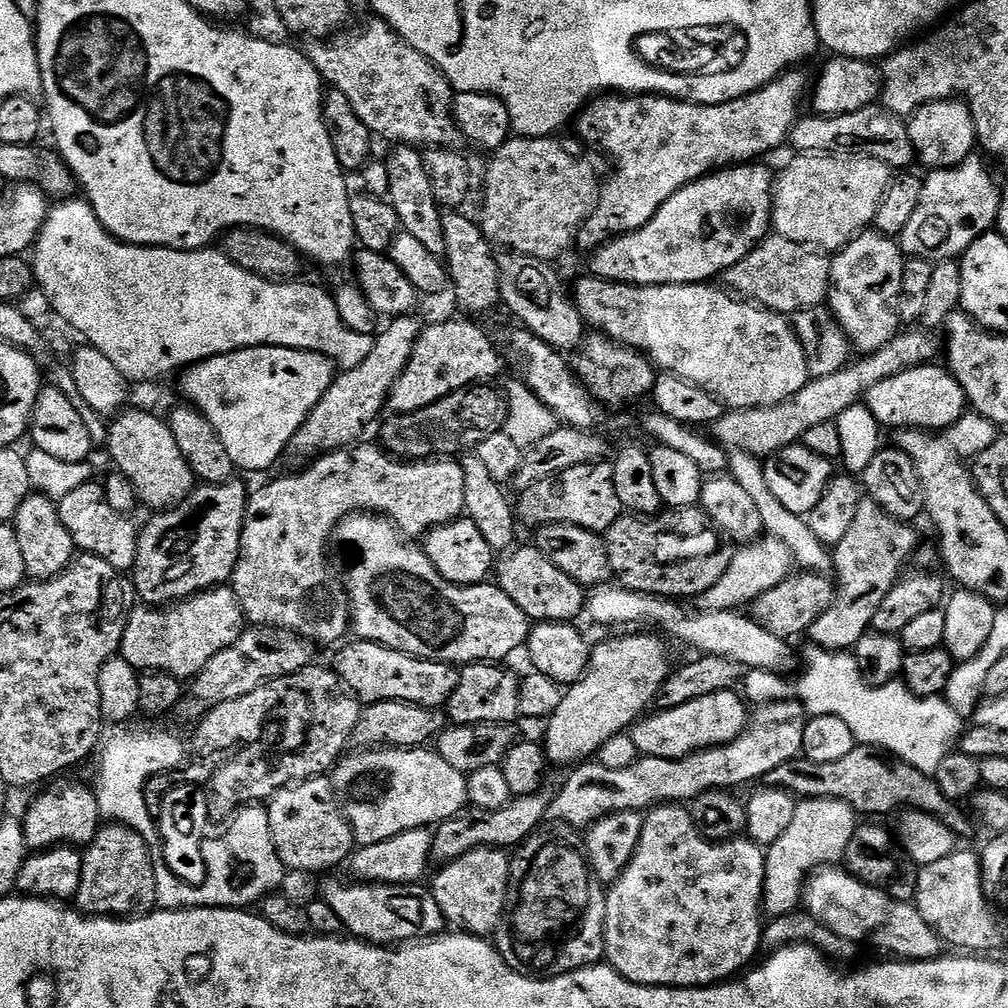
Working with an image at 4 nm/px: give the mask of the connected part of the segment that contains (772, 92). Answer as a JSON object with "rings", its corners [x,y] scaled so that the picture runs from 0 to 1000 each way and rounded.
{"rings":[[[783,69],[773,77],[764,80],[750,90],[731,99],[715,103],[688,103],[686,99],[672,99],[666,95],[650,93],[599,93],[579,104],[569,124],[575,131],[591,131],[597,146],[607,158],[607,172],[601,175],[597,183],[595,199],[586,212],[587,234],[583,228],[576,229],[573,238],[577,243],[588,238],[594,244],[600,238],[621,230],[639,226],[649,212],[673,188],[694,179],[711,169],[723,165],[733,165],[741,161],[750,161],[761,151],[783,142],[786,127],[795,114],[794,98],[799,98],[804,87],[804,75],[794,69]]]}

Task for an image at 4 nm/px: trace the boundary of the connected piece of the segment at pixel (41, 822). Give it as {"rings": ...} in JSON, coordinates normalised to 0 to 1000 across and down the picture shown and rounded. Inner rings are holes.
{"rings":[[[56,778],[53,782],[45,781],[40,791],[22,810],[24,819],[24,835],[29,842],[45,843],[57,839],[86,839],[101,820],[99,813],[99,798],[96,787],[90,781],[81,778]]]}

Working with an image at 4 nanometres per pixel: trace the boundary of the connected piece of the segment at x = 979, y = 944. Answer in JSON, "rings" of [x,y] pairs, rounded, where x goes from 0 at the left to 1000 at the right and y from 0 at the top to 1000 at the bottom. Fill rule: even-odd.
{"rings":[[[949,843],[938,847],[932,855],[916,858],[909,867],[907,896],[911,907],[937,934],[938,938],[960,946],[980,946],[992,937],[989,906],[976,886],[976,868],[972,862],[973,850],[964,845]]]}

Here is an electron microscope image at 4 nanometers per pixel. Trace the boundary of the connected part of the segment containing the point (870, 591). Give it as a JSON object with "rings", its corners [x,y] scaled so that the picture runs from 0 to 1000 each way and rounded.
{"rings":[[[854,495],[847,522],[839,526],[839,534],[827,541],[825,548],[829,578],[827,597],[800,628],[809,642],[821,647],[841,647],[848,644],[851,633],[862,627],[867,609],[871,609],[871,601],[875,601],[879,589],[883,589],[890,575],[894,574],[897,559],[904,557],[911,547],[909,528],[905,523],[904,519],[889,516],[866,496]]]}

